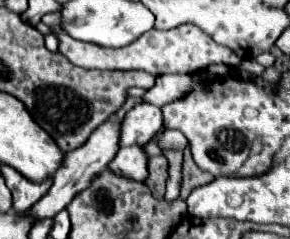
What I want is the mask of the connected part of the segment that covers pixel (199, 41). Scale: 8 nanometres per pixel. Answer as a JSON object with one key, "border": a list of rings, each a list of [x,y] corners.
{"border":[[[181,24],[171,30],[149,30],[141,34],[133,44],[125,48],[101,48],[97,44],[81,44],[81,40],[73,40],[73,36],[65,36],[65,32],[53,32],[59,40],[59,52],[69,58],[73,64],[81,68],[97,68],[97,70],[147,70],[155,76],[159,74],[181,74],[195,72],[207,68],[213,62],[223,62],[235,66],[241,62],[229,48],[219,46],[211,36],[205,36],[201,28],[195,24]]]}

